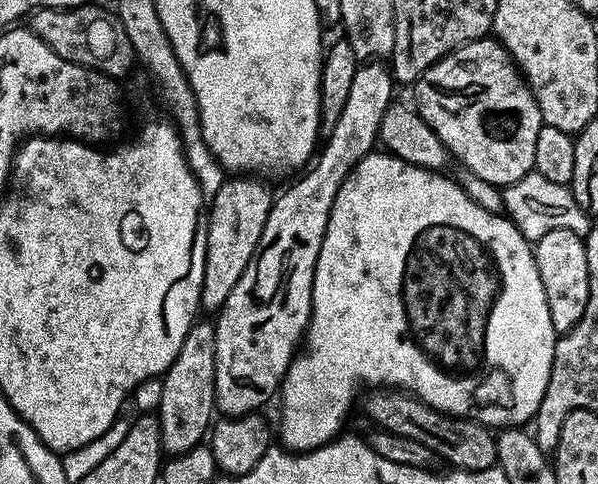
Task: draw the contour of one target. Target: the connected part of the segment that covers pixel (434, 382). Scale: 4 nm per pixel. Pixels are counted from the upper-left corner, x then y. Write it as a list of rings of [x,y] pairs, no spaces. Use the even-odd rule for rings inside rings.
[[[371,152],[360,159],[350,175],[342,181],[334,206],[330,210],[328,228],[314,269],[312,314],[304,335],[304,345],[294,355],[288,372],[280,383],[281,445],[291,452],[314,450],[315,447],[333,442],[339,437],[361,386],[401,388],[413,394],[418,401],[427,402],[441,414],[472,418],[475,422],[491,428],[518,428],[529,423],[538,413],[540,400],[548,388],[556,335],[531,243],[514,227],[509,217],[490,214],[470,200],[457,181],[449,182],[448,179],[441,178],[441,173],[402,162],[389,152],[378,153]]]

